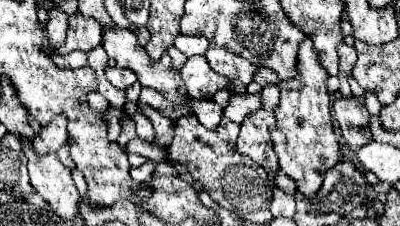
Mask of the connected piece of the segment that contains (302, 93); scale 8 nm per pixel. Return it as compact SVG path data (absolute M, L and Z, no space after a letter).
M309 38L299 46L297 70L297 78L279 84L281 100L275 110L277 130L271 138L273 150L279 158L279 168L297 184L297 192L303 194L303 198L313 198L323 184L325 170L339 162L339 142L331 122L331 100L325 86L327 72L321 68Z

